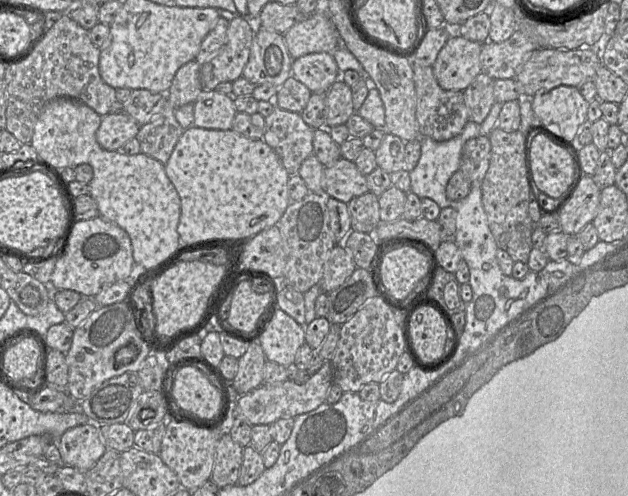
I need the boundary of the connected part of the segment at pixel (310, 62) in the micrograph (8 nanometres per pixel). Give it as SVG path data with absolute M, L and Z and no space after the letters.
M320 52L294 59L292 76L312 93L326 93L341 73L332 53Z

